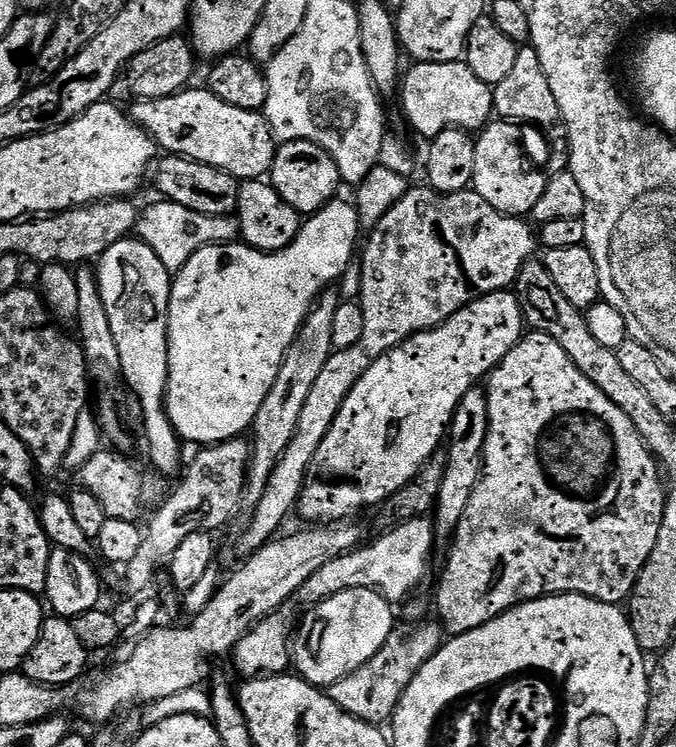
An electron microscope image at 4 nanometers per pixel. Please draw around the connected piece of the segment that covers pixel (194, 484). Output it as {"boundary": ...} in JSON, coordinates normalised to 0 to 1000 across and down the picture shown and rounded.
{"boundary":[[[351,586],[336,589],[327,594],[302,597],[294,601],[296,605],[284,616],[284,622],[271,633],[272,644],[256,656],[249,664],[249,671],[232,683],[220,699],[219,707],[212,708],[213,719],[210,731],[204,735],[204,743],[192,747],[192,752],[182,762],[183,776],[189,780],[189,787],[195,793],[213,793],[225,782],[225,775],[231,770],[238,770],[240,762],[247,756],[250,747],[263,736],[263,730],[280,715],[293,715],[294,712],[324,714],[322,710],[330,701],[337,701],[343,696],[343,689],[349,683],[355,683],[361,664],[361,647],[367,643],[367,621],[373,616],[373,597],[365,588]]]}

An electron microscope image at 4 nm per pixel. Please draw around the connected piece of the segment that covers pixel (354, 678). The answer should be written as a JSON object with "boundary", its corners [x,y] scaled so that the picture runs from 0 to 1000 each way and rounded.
{"boundary":[[[615,833],[608,838],[598,838],[604,841],[587,839],[571,854],[565,870],[559,870],[559,876],[553,876],[553,881],[547,881],[540,889],[530,892],[530,897],[524,897],[512,908],[484,917],[485,933],[500,945],[506,945],[506,950],[512,950],[512,956],[518,956],[536,967],[558,972],[572,971],[581,956],[586,954],[589,940],[595,934],[601,918],[607,918],[612,902],[618,897],[624,897],[630,885],[657,863],[660,855],[657,842],[651,839],[649,834],[633,834]]]}

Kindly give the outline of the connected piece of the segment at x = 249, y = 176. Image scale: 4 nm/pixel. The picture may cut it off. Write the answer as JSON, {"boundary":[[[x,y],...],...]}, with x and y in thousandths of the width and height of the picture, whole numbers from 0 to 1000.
{"boundary":[[[280,115],[246,131],[203,134],[194,141],[192,154],[244,205],[322,222],[322,228],[334,228],[357,244],[395,237],[402,229],[411,189],[389,149],[352,147],[306,116]]]}

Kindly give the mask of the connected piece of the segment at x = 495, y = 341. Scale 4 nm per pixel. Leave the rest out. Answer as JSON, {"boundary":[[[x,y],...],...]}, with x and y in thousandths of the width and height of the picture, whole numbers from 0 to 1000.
{"boundary":[[[747,388],[728,391],[722,396],[709,396],[700,407],[692,407],[680,418],[673,418],[658,434],[651,434],[645,439],[633,439],[627,444],[614,444],[599,461],[590,461],[587,466],[580,466],[571,474],[565,474],[565,479],[559,479],[559,485],[553,485],[553,490],[547,490],[547,495],[541,495],[541,501],[536,501],[536,506],[530,506],[524,522],[518,522],[518,527],[512,527],[509,542],[500,549],[500,554],[494,560],[482,586],[476,586],[476,597],[470,597],[470,608],[464,608],[464,618],[459,618],[459,629],[453,629],[453,640],[450,641],[450,649],[444,657],[441,671],[441,691],[444,685],[445,693],[456,696],[450,699],[462,704],[509,699],[516,693],[525,692],[521,691],[525,685],[533,685],[537,680],[547,679],[549,675],[552,677],[567,675],[587,656],[599,652],[620,635],[621,627],[645,605],[652,604],[654,596],[660,589],[663,569],[669,566],[669,556],[675,553],[678,538],[683,538],[683,533],[695,521],[706,518],[726,499],[729,493],[737,491],[743,486],[749,479],[749,474],[754,474],[754,469],[777,448],[777,444],[775,416],[769,408],[769,400],[763,398],[762,390]]]}

